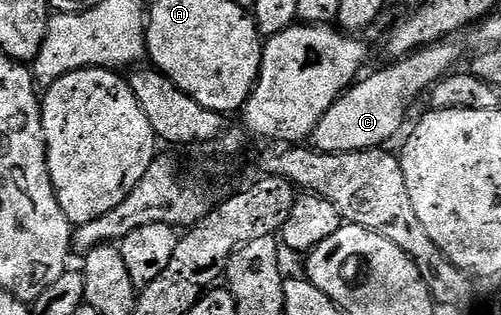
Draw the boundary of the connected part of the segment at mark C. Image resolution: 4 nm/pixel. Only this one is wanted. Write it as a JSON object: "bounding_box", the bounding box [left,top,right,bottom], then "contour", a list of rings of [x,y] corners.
{"bounding_box":[311,37,461,155],"contour":[[[450,37],[430,47],[420,47],[402,59],[386,62],[386,67],[379,68],[374,75],[358,78],[333,102],[331,109],[319,117],[311,136],[312,146],[325,155],[384,148],[388,139],[400,133],[409,106],[458,66],[461,47],[457,41]]]}

